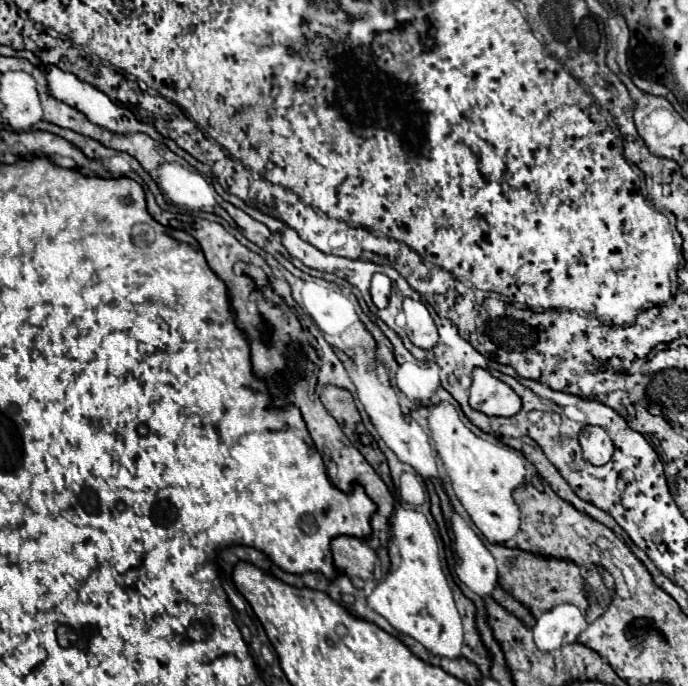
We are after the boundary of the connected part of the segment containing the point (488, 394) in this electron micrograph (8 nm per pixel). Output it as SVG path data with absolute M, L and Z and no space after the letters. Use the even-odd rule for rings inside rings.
M476 368L470 386L470 406L486 416L516 416L522 410L520 396L488 370Z

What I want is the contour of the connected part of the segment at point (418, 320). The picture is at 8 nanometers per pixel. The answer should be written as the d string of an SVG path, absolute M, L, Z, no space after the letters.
M404 298L402 310L406 314L406 334L410 342L418 348L430 350L438 342L438 330L428 308L422 302Z

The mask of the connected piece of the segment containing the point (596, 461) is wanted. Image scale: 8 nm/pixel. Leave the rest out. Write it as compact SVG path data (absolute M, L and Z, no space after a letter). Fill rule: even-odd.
M584 426L580 432L580 446L588 462L594 466L608 464L614 454L614 444L600 426Z

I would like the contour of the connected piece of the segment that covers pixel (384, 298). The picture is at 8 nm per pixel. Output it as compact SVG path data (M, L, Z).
M374 274L372 278L372 288L370 288L370 294L372 294L372 302L378 306L378 308L386 308L388 306L388 296L392 292L392 282L386 274Z

